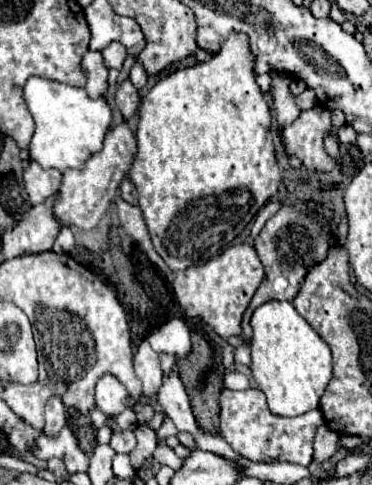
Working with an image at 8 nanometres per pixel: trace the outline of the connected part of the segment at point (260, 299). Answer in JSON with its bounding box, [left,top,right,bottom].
[241,203,331,339]

